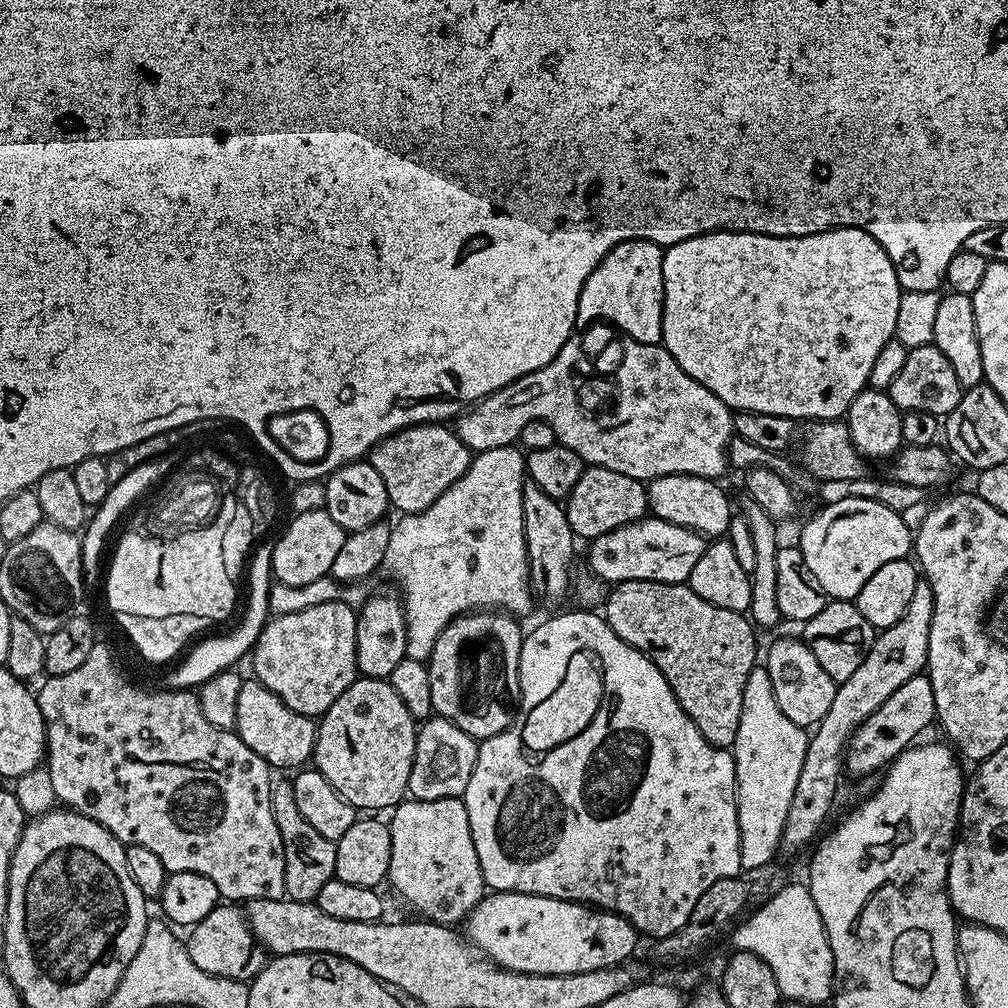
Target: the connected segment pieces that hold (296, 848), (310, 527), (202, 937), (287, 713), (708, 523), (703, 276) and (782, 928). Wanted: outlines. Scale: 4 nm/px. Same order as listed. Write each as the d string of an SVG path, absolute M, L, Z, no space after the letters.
M277 783L273 787L272 813L274 822L278 822L278 834L282 834L284 847L284 896L290 900L315 901L322 886L326 886L326 882L330 882L335 877L335 843L322 838L322 834L318 834L318 830L314 830L314 826L310 826L310 822L302 818L297 804L294 803L294 790L291 783Z
M320 506L297 512L292 518L288 529L274 543L271 575L287 588L301 588L315 580L325 579L331 573L334 558L338 558L338 550L342 550L346 533Z
M232 902L217 904L210 914L206 914L206 918L202 918L202 922L191 925L189 932L192 933L186 936L186 947L194 966L206 970L206 974L247 981L260 973L266 956L257 945L247 915L236 908L239 907Z
M255 678L245 679L242 690L238 692L238 714L236 715L236 735L254 750L273 769L292 768L300 770L311 761L316 745L317 721L311 716L303 716L287 708L262 682Z
M670 474L659 476L647 485L648 510L657 520L665 520L683 528L692 528L705 538L720 538L727 533L728 523L733 518L734 509L728 496L719 488L715 479L707 476Z
M831 228L818 234L805 236L767 236L757 232L707 232L694 238L686 238L664 248L662 262L664 279L664 338L663 345L668 353L682 366L692 380L697 380L710 390L723 404L736 412L757 412L785 416L794 422L818 420L840 420L864 388L869 387L870 369L874 358L886 342L896 335L898 302L902 291L898 274L886 254L886 250L870 234L861 228Z
M785 883L784 888L770 898L770 902L755 909L743 922L737 923L731 936L739 951L758 954L758 958L762 958L762 962L774 970L774 982L778 982L778 990L785 1001L797 1000L800 1004L831 1001L834 970L832 951L822 914L818 914L818 906L814 906L807 883Z

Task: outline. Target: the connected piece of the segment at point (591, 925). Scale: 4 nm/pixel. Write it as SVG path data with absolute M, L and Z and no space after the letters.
M525 892L485 895L468 915L466 927L467 939L488 959L526 974L582 974L622 964L635 953L638 939L636 927L617 912Z

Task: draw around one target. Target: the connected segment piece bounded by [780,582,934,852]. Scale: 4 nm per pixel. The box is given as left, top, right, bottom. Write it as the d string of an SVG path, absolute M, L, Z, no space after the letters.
M918 582L914 586L910 606L906 606L906 614L902 614L902 618L898 618L898 622L894 622L894 626L877 631L876 641L873 642L866 658L862 658L862 666L858 666L858 670L854 670L854 674L850 674L850 678L846 678L846 682L838 685L834 694L834 702L830 706L826 718L822 718L820 723L815 725L808 742L806 758L802 758L802 774L798 774L798 786L794 788L794 798L790 800L790 811L786 814L786 826L782 830L780 839L780 848L783 851L798 852L808 843L811 845L821 835L820 827L827 822L828 815L832 812L832 803L836 800L836 791L840 788L840 772L842 776L846 768L848 739L856 733L858 726L862 726L862 722L866 722L866 718L870 718L870 714L874 714L874 710L878 710L878 706L882 706L882 702L886 702L886 698L890 698L890 694L894 694L894 690L898 690L898 686L902 686L902 682L910 682L910 678L921 675L927 669L928 651L930 650L930 622L933 618L934 594L932 587L927 582Z

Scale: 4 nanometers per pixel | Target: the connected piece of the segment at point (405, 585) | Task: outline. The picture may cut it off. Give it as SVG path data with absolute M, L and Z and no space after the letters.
M509 446L506 448L495 448L485 452L477 452L472 457L472 465L454 482L454 486L447 488L426 510L421 512L410 512L399 517L400 521L392 524L390 534L390 546L386 546L386 558L382 568L386 573L392 575L392 580L401 588L402 603L404 605L404 617L408 619L408 655L410 659L427 661L434 650L434 642L438 642L438 634L451 620L457 616L465 615L477 610L499 610L509 613L517 618L523 617L523 612L528 612L532 608L534 593L532 585L528 579L528 551L524 541L524 523L522 522L522 494L524 493L524 482L526 479L526 456L519 447Z

